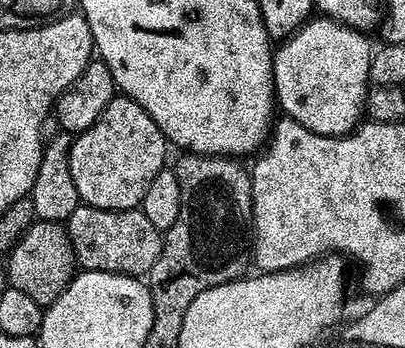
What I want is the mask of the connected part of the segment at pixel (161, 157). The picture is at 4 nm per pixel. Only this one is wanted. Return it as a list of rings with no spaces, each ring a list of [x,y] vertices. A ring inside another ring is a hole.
[[[115,95],[108,107],[70,143],[70,170],[79,198],[101,209],[137,209],[148,192],[152,179],[167,168],[166,136],[152,123],[152,115],[140,103],[125,95]]]

